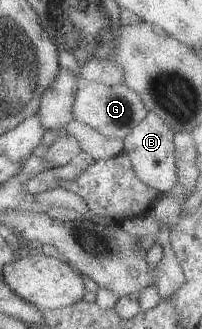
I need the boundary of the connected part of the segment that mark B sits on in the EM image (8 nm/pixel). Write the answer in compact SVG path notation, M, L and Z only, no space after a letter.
M147 112L144 119L124 137L123 152L128 155L136 177L144 185L167 192L176 185L177 173L174 159L173 131L154 113Z

